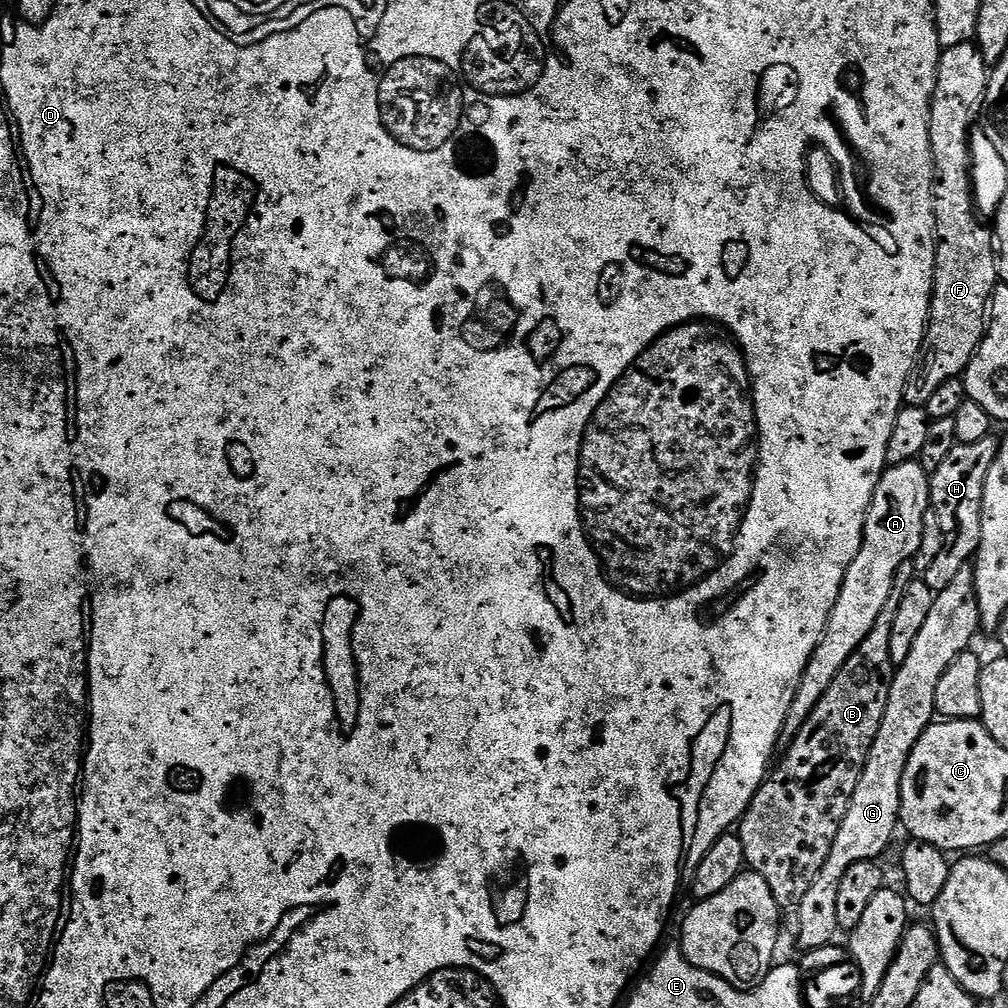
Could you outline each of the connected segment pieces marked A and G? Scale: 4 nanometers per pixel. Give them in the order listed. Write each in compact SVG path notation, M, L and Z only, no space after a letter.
M911 460L885 467L864 523L864 541L858 550L858 558L854 558L842 582L838 602L826 622L824 637L818 642L802 674L798 694L794 694L790 714L784 723L785 741L791 742L800 733L810 714L814 714L814 706L818 706L826 690L830 690L830 682L838 678L838 670L846 666L850 654L854 654L854 650L866 642L866 634L874 630L874 622L878 622L886 598L890 598L897 587L896 571L915 557L922 542L922 526L929 510L930 474L919 462Z
M969 566L958 570L946 590L936 593L934 607L926 617L918 638L914 639L910 654L899 664L892 678L886 714L882 718L882 726L878 726L878 738L874 738L874 746L870 746L862 778L858 778L858 786L854 786L846 818L842 818L838 838L834 838L834 846L830 846L830 858L826 858L826 866L822 866L818 878L814 878L814 886L810 886L810 891L806 898L802 898L798 909L800 944L804 952L829 947L835 941L832 939L838 936L838 886L846 875L846 870L850 870L854 862L879 861L880 855L887 850L888 843L895 838L896 828L898 832L901 827L902 774L918 738L922 738L936 716L934 690L938 690L938 678L946 674L946 666L950 666L950 662L954 662L958 654L973 647L972 639L980 631L974 567Z

